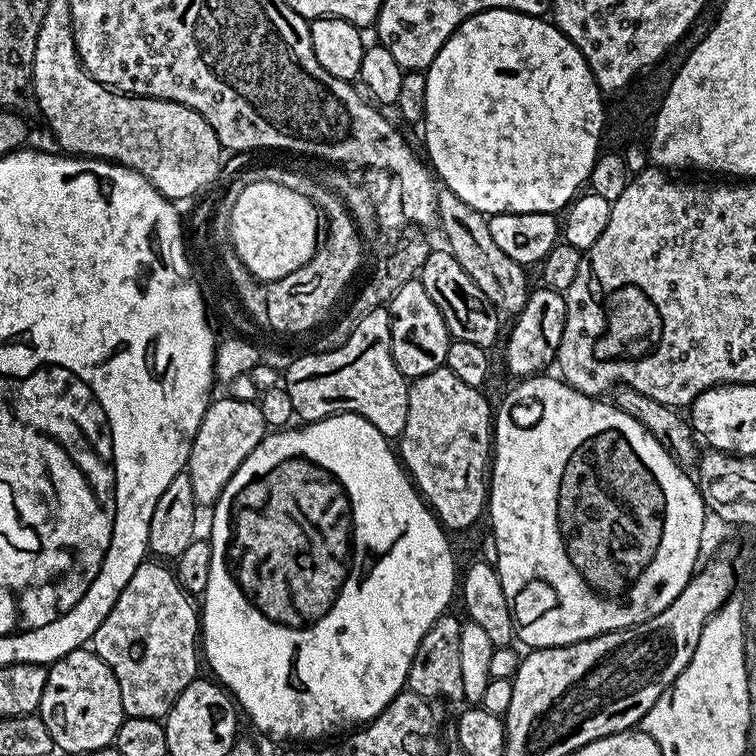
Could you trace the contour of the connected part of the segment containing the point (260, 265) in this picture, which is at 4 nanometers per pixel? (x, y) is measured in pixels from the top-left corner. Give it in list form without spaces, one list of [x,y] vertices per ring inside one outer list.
[[[257,182],[247,186],[242,194],[236,196],[233,214],[230,216],[230,234],[237,257],[245,264],[250,274],[263,282],[286,278],[286,274],[310,262],[310,258],[316,253],[321,232],[322,216],[311,199],[296,194],[286,186],[278,186],[278,182]]]

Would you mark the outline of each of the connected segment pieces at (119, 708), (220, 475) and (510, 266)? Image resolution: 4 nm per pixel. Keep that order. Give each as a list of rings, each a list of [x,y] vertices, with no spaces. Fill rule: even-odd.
[[[84,646],[66,654],[48,668],[46,690],[42,690],[38,715],[59,751],[84,754],[109,747],[126,718],[122,694],[110,666],[106,666],[100,656]]]
[[[226,394],[221,395],[221,400],[213,399],[208,405],[206,414],[198,426],[198,434],[194,434],[192,449],[188,455],[187,473],[190,478],[190,484],[194,486],[194,498],[197,505],[207,506],[215,505],[217,498],[222,494],[226,482],[234,478],[234,470],[246,462],[246,458],[255,448],[264,441],[266,435],[266,425],[262,418],[262,410],[259,403],[238,402]]]
[[[441,187],[436,193],[436,212],[438,215],[438,228],[444,231],[448,239],[447,251],[470,274],[474,286],[486,294],[486,298],[494,305],[497,312],[505,317],[515,317],[526,306],[530,285],[525,265],[514,262],[505,252],[494,243],[494,237],[490,235],[488,216],[485,213],[474,210],[462,198],[458,198],[446,187]]]

